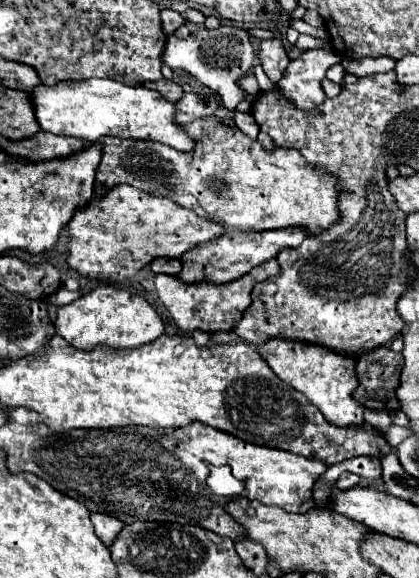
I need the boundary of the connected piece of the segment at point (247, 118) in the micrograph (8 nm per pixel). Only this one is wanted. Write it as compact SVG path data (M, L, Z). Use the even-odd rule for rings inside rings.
M237 113L237 115L235 115L235 123L237 123L237 127L239 127L249 139L257 139L257 135L259 135L259 125L257 125L257 121L253 121L253 115L251 115L251 113Z

